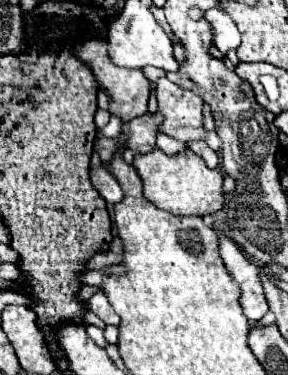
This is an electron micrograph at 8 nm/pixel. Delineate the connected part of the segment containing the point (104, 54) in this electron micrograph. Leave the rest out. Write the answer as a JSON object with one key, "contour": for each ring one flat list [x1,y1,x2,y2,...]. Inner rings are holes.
{"contour":[[88,38,78,48,74,48,74,54,84,64,88,62,98,86,108,92,110,96,110,108,108,112,112,116,118,116,122,122,130,122,136,116,142,116,148,112,148,96,150,96,150,82,142,74,142,70,130,70,130,68,118,68,110,56,108,56,108,42,104,38]]}

